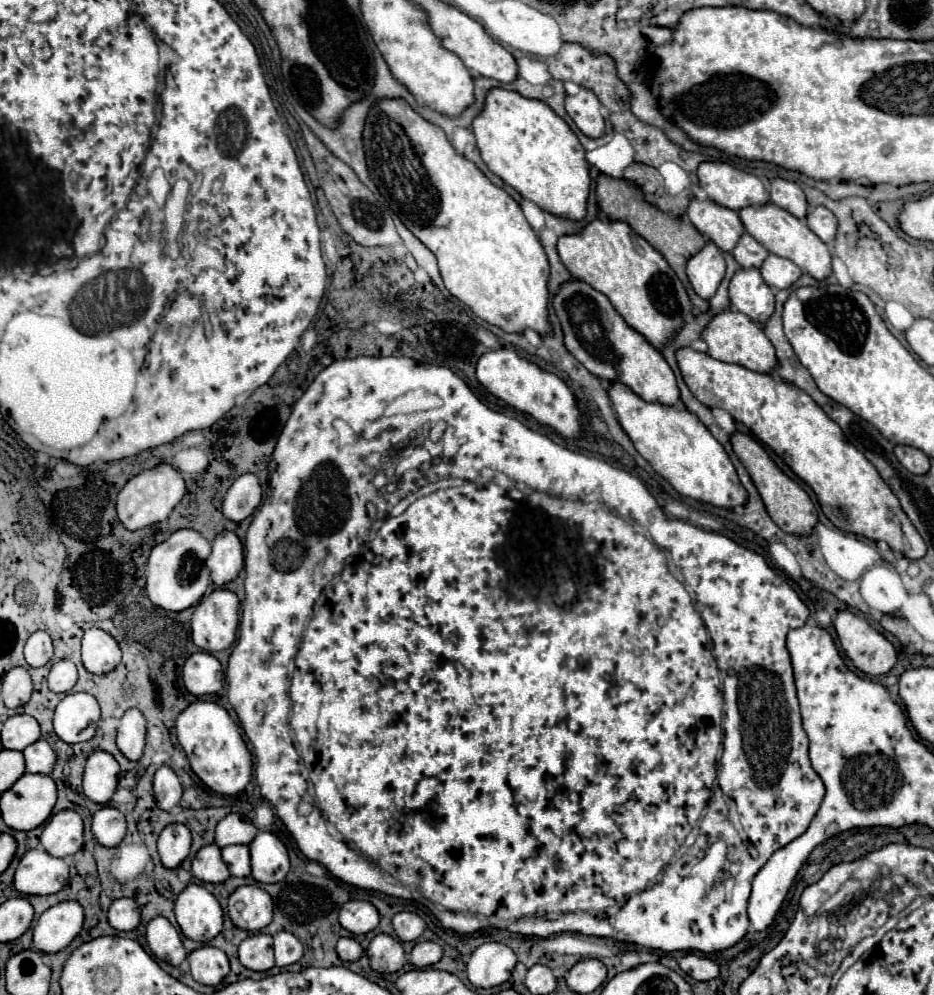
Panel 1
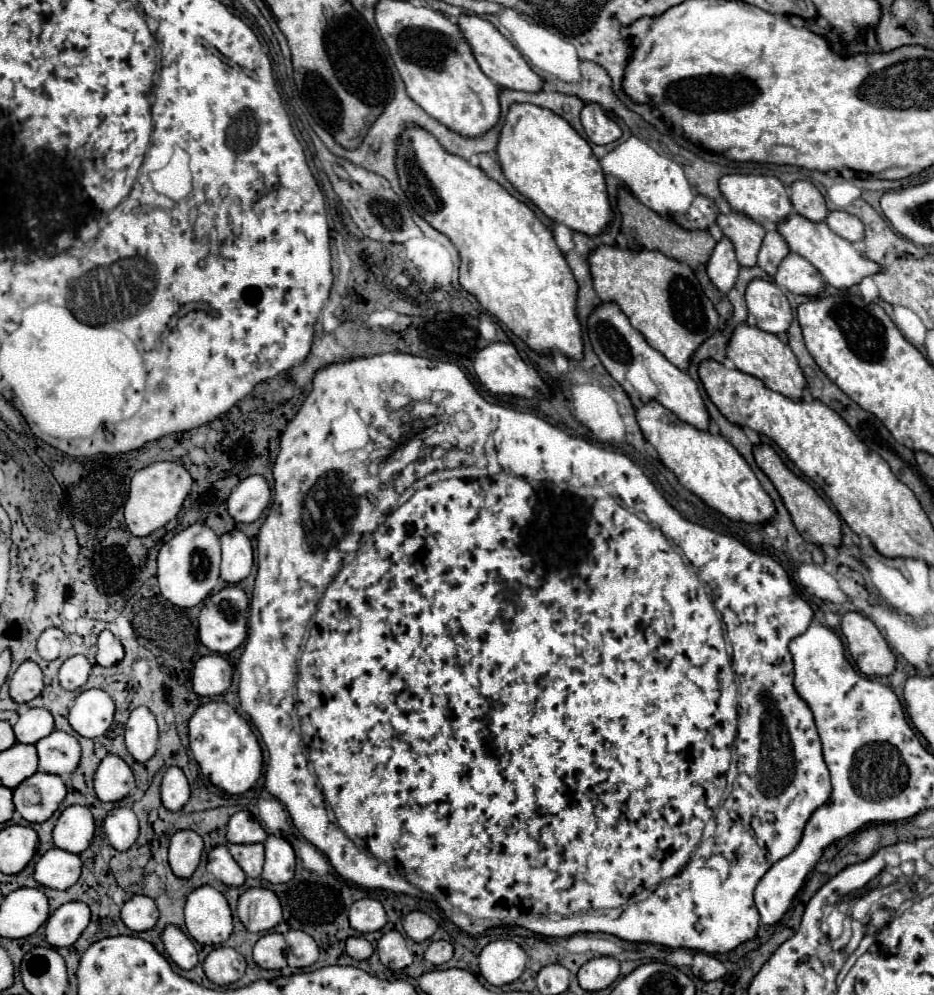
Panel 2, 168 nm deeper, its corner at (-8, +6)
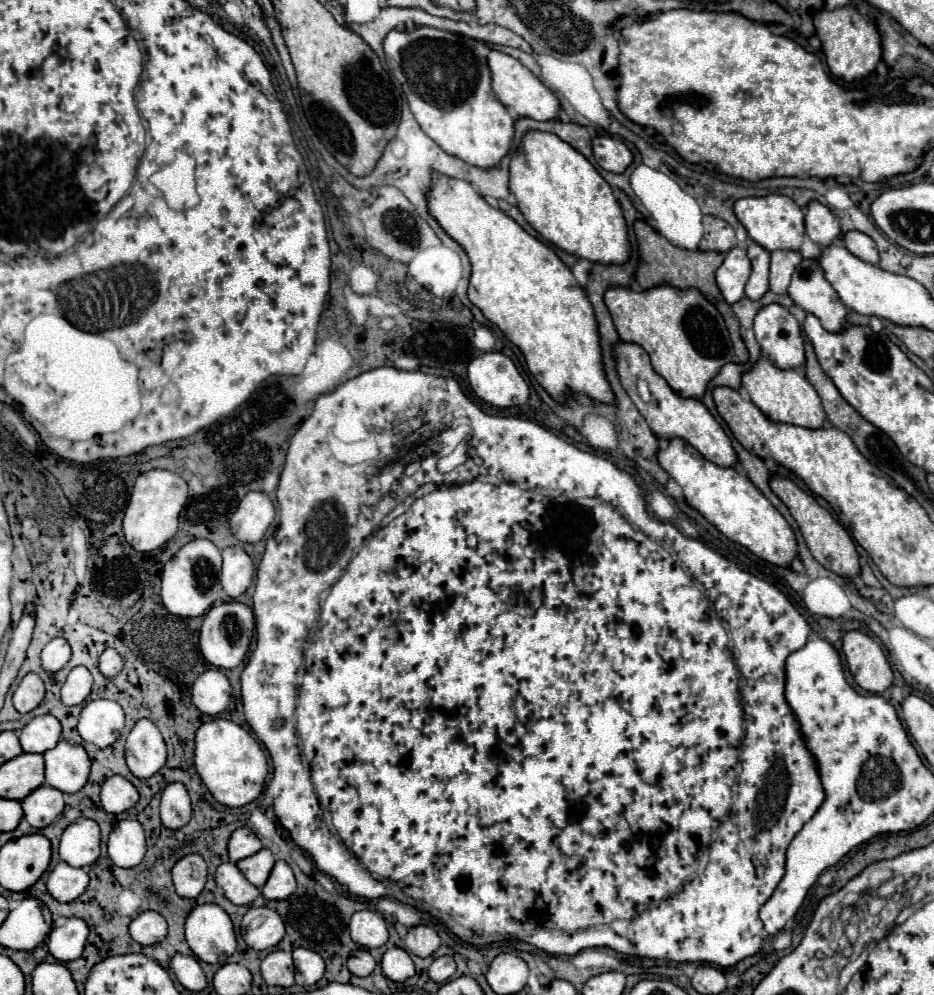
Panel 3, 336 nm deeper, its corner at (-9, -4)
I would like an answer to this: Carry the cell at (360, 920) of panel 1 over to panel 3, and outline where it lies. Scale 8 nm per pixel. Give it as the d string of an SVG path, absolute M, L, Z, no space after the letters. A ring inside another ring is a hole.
M356 911L350 919L350 935L352 941L362 945L362 947L380 947L388 941L388 929L386 929L386 921L382 919L380 913L376 911Z

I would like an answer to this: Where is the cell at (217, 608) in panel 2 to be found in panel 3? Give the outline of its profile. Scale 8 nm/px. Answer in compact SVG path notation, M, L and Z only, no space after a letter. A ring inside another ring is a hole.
M238 601L214 605L206 613L202 629L200 629L200 651L202 651L204 659L208 663L212 663L214 667L220 667L220 669L238 667L248 653L252 633L254 633L254 615L248 605L238 603Z

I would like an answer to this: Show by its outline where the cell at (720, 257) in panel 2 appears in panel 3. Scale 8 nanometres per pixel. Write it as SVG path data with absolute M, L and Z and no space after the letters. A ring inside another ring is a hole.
M734 247L726 253L724 263L716 271L716 283L722 297L732 305L744 297L744 285L750 275L750 259L742 247Z

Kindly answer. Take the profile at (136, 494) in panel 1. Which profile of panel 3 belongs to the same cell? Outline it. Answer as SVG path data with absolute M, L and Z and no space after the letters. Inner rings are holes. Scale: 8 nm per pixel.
M146 471L138 475L130 503L124 513L124 537L136 551L154 551L162 547L168 539L176 535L179 526L179 515L188 499L186 481L172 471Z

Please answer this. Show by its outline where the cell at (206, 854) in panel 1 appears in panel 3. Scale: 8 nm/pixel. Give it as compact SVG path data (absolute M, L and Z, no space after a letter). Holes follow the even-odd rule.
M222 863L216 869L216 885L224 889L224 895L236 903L236 905L250 905L258 895L260 889L252 887L244 875L240 875L240 869L234 863Z

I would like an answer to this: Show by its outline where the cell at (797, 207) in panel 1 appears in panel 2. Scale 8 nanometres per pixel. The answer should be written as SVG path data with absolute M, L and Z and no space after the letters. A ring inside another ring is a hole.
M797 181L791 185L791 203L801 217L813 223L825 221L829 213L825 205L825 197L819 193L819 189L813 183L807 183L807 181Z

